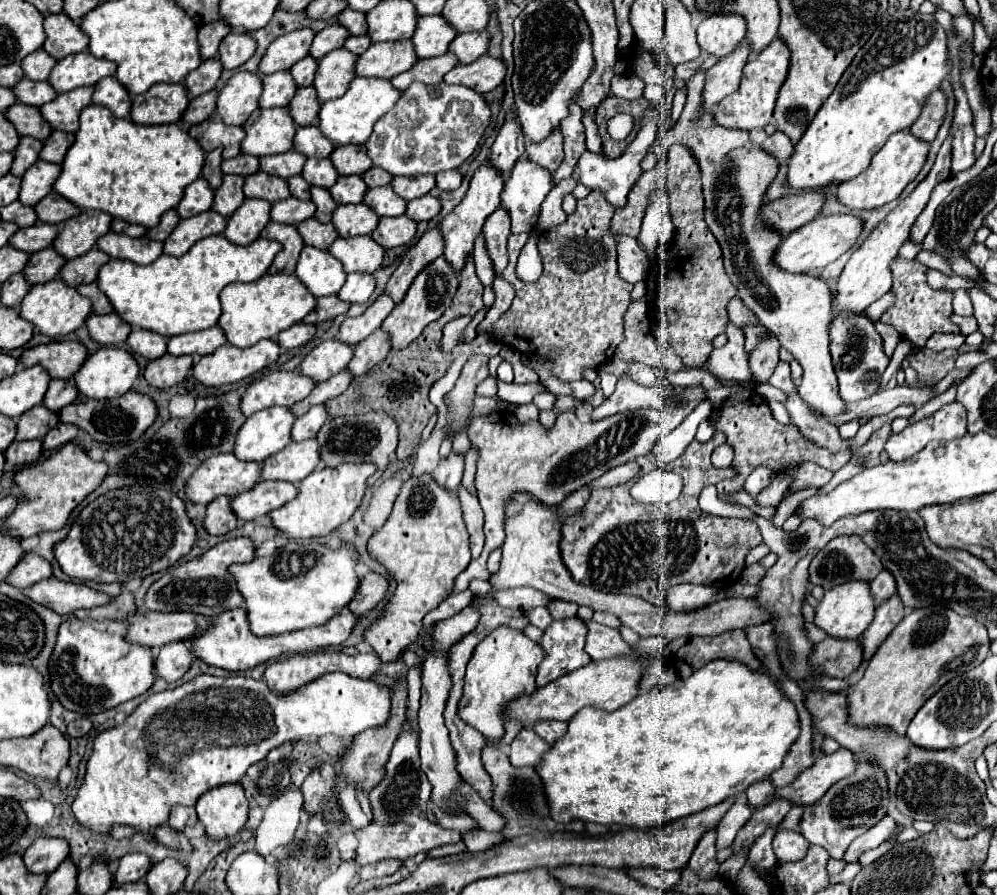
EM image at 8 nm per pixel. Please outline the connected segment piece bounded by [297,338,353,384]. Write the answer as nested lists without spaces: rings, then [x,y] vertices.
[[[335,338],[325,340],[307,354],[307,358],[297,366],[297,372],[311,378],[317,384],[341,372],[347,366],[347,360],[351,360],[351,356],[353,356],[351,346],[341,344]]]

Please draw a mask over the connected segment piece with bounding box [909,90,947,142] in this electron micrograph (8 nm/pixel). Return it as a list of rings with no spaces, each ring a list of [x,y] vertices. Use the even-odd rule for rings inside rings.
[[[935,90],[929,94],[925,106],[923,106],[923,112],[921,116],[913,122],[913,126],[909,128],[909,132],[913,136],[917,136],[919,140],[925,140],[925,142],[933,142],[935,136],[937,136],[937,130],[939,126],[943,124],[943,118],[945,118],[945,106],[947,106],[947,98],[941,90]]]

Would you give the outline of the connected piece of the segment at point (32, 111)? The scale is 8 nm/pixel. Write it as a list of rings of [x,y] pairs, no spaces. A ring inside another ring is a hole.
[[[13,104],[5,114],[17,128],[21,136],[33,136],[39,140],[47,140],[51,134],[51,124],[41,116],[41,110],[37,106],[29,104]]]

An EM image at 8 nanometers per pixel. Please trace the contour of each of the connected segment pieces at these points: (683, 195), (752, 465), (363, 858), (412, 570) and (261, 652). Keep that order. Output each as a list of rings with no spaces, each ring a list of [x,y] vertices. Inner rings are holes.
[[[679,144],[671,146],[663,164],[665,172],[665,186],[669,194],[669,214],[675,226],[675,234],[667,242],[659,242],[657,247],[657,258],[661,260],[657,264],[657,290],[655,290],[655,308],[665,318],[667,322],[667,332],[669,332],[669,342],[675,348],[675,352],[683,358],[683,366],[687,370],[691,368],[703,368],[709,360],[709,352],[713,350],[713,338],[725,332],[727,326],[727,304],[731,298],[737,296],[737,288],[729,280],[725,268],[723,268],[723,258],[721,258],[721,248],[715,240],[715,236],[709,232],[705,220],[703,220],[703,192],[701,192],[701,176],[699,176],[699,166],[691,158],[691,152]]]
[[[719,378],[719,382],[723,386],[733,388],[733,392],[725,400],[725,404],[721,408],[721,414],[719,414],[717,422],[713,424],[713,428],[715,428],[715,432],[723,432],[727,436],[727,444],[735,452],[731,468],[737,472],[735,478],[729,478],[729,480],[723,480],[723,482],[717,484],[719,494],[741,490],[745,478],[749,476],[749,472],[755,470],[757,466],[767,466],[773,472],[779,472],[779,470],[787,468],[789,464],[797,466],[801,462],[815,462],[815,464],[819,464],[819,466],[823,466],[823,468],[827,468],[831,472],[837,472],[851,458],[849,450],[841,450],[841,452],[833,454],[827,448],[819,448],[817,444],[813,444],[805,436],[801,436],[801,432],[793,424],[789,424],[789,426],[779,424],[773,418],[773,414],[771,414],[771,410],[767,406],[767,400],[761,398],[755,392],[755,388],[751,388],[751,386],[737,386],[737,382],[725,380],[725,378]]]
[[[409,668],[407,672],[407,686],[409,686],[409,702],[407,702],[407,720],[409,720],[409,726],[411,730],[403,732],[399,736],[399,740],[395,742],[393,750],[391,750],[391,758],[387,762],[387,776],[381,780],[381,784],[377,788],[373,788],[369,792],[369,798],[371,798],[371,804],[373,804],[373,814],[375,814],[375,820],[363,828],[363,830],[357,830],[357,840],[359,840],[359,848],[357,848],[357,862],[361,866],[365,864],[371,864],[371,862],[377,862],[377,860],[383,860],[383,858],[399,858],[399,860],[407,860],[407,858],[413,858],[415,854],[419,852],[429,852],[433,848],[439,848],[439,844],[455,844],[455,842],[461,842],[463,836],[461,832],[457,830],[447,830],[447,828],[441,828],[437,824],[431,824],[427,820],[427,804],[429,804],[429,796],[431,796],[431,784],[425,776],[425,772],[421,770],[421,762],[419,762],[419,726],[417,726],[417,710],[419,710],[419,694],[421,694],[421,670],[419,668]]]
[[[431,474],[409,478],[401,486],[385,526],[369,538],[367,552],[375,562],[387,568],[397,588],[377,622],[363,632],[363,640],[381,662],[399,662],[401,654],[417,644],[425,614],[453,592],[455,578],[471,562],[469,534],[461,518],[457,494],[443,492],[443,488],[431,480]]]
[[[235,608],[235,610],[227,610],[221,616],[213,618],[209,628],[191,640],[191,650],[193,650],[195,658],[205,662],[205,664],[225,668],[229,672],[243,672],[243,670],[255,668],[261,662],[269,662],[269,660],[275,660],[275,658],[281,658],[287,654],[315,652],[315,650],[325,648],[325,646],[343,644],[357,620],[359,620],[359,616],[347,612],[341,616],[333,616],[331,620],[327,620],[327,624],[303,628],[299,632],[287,632],[287,634],[279,634],[279,636],[257,638],[257,636],[251,636],[251,630],[247,630],[247,616],[243,616],[243,608]]]

